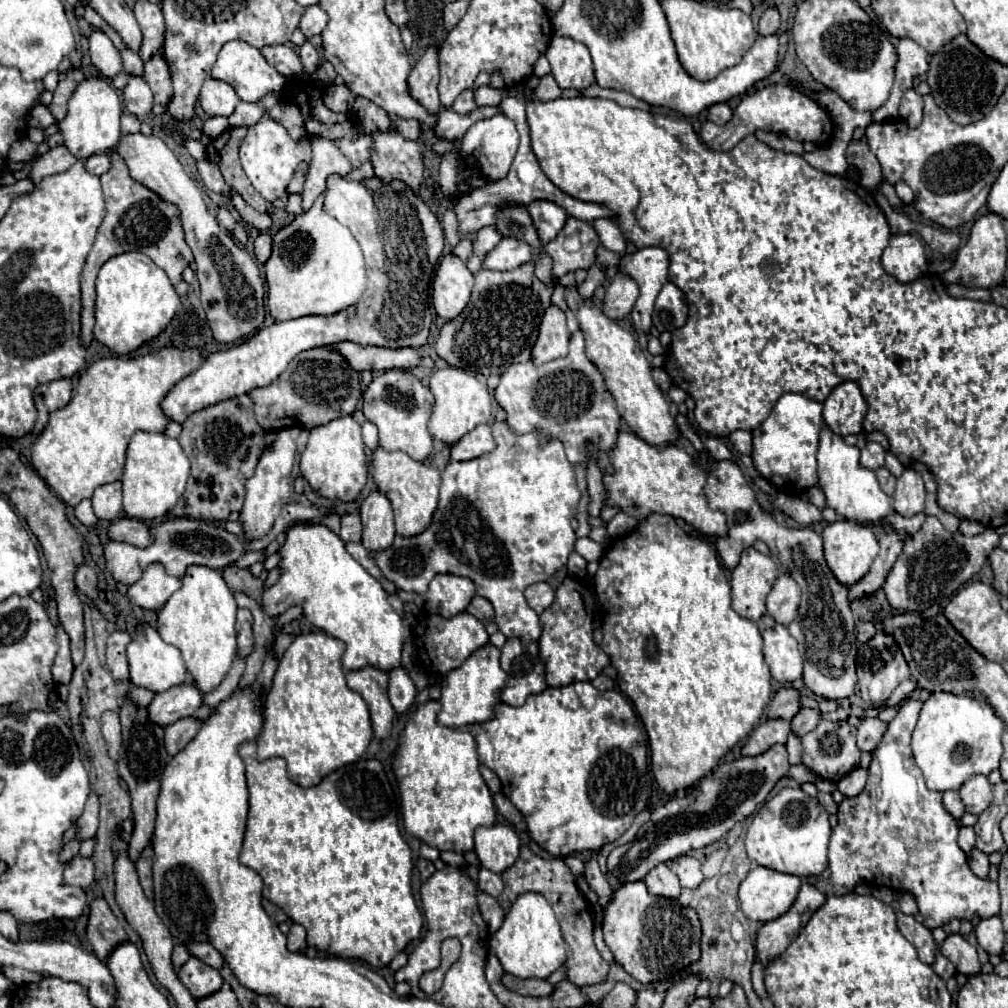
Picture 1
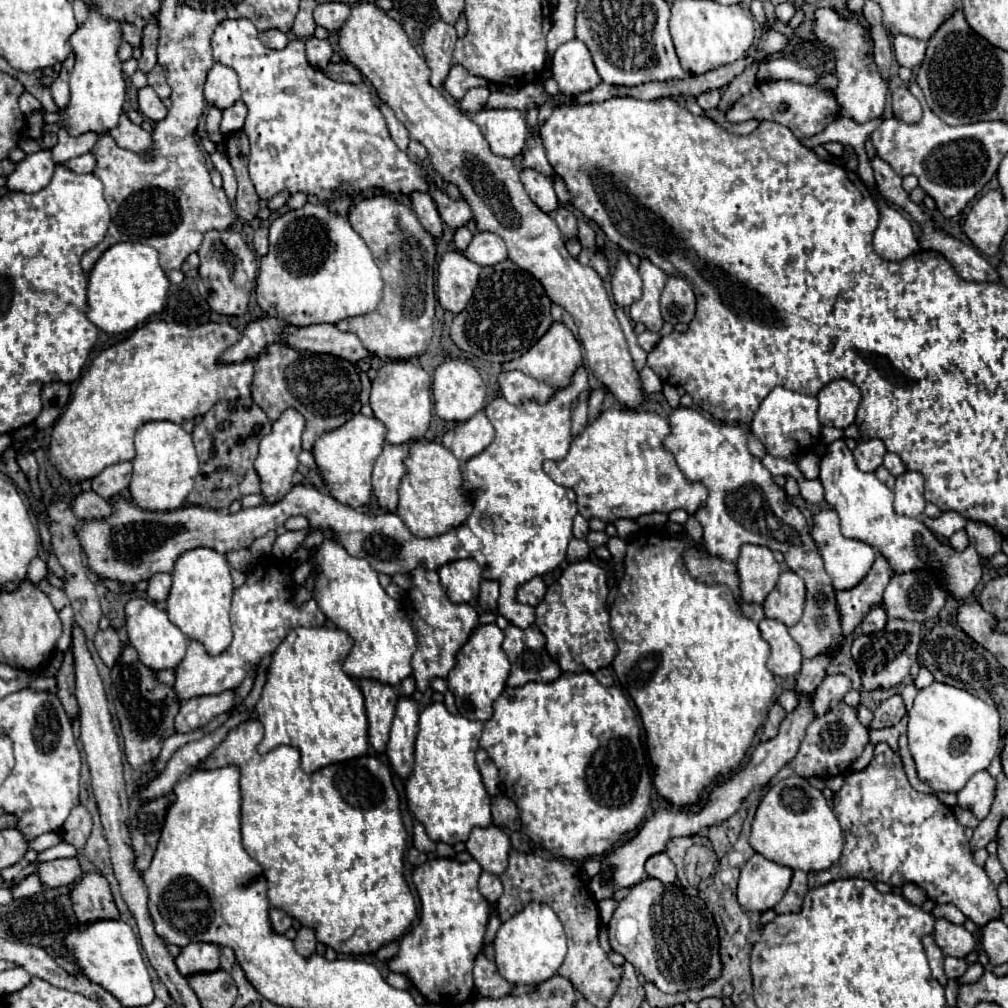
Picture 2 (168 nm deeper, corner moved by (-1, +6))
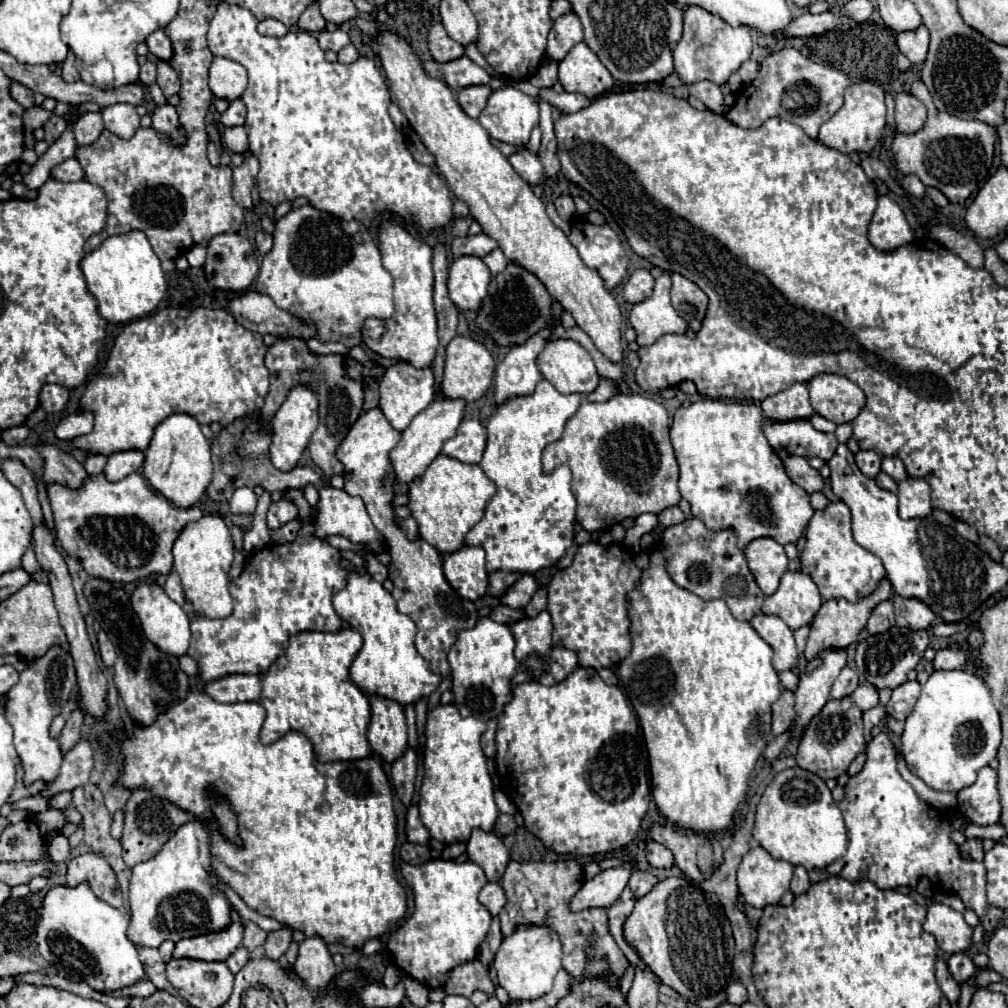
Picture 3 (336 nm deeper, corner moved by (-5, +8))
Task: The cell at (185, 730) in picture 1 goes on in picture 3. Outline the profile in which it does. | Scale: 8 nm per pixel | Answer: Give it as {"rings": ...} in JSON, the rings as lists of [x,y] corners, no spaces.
{"rings":[[[226,675],[206,683],[204,691],[220,703],[258,701],[260,699],[260,677],[258,675]]]}

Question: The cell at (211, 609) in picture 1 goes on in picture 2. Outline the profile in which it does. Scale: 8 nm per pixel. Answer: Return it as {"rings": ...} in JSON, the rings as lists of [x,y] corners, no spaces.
{"rings":[[[198,547],[182,553],[174,565],[172,589],[166,601],[166,613],[170,621],[192,641],[202,641],[210,655],[224,653],[232,641],[230,629],[230,601],[234,595],[230,567],[224,555],[214,549]]]}

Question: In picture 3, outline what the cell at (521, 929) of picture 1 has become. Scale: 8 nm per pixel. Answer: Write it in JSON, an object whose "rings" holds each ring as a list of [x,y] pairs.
{"rings":[[[518,927],[510,937],[504,937],[496,959],[494,969],[498,983],[508,991],[510,1001],[534,1001],[550,993],[556,973],[562,969],[562,943],[556,933],[548,927]]]}

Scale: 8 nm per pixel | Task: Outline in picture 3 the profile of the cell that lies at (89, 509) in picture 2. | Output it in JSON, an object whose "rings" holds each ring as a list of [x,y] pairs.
{"rings":[[[40,443],[38,451],[46,461],[46,481],[48,483],[64,483],[70,487],[80,487],[86,479],[84,467],[68,453],[60,451],[56,445]]]}

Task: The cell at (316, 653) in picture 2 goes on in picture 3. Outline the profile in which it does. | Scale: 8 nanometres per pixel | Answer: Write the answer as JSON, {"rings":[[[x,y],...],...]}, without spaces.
{"rings":[[[344,627],[338,633],[304,631],[290,639],[286,653],[276,659],[268,673],[262,677],[262,697],[260,703],[266,709],[266,721],[260,731],[260,741],[264,745],[278,741],[288,731],[302,731],[314,745],[320,761],[352,761],[370,755],[370,743],[366,739],[366,729],[370,723],[370,703],[368,697],[350,681],[348,669],[362,647],[362,637],[358,631]]]}

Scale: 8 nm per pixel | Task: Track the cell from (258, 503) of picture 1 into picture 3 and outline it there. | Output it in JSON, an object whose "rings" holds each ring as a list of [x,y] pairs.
{"rings":[[[298,383],[296,387],[290,389],[286,401],[282,403],[282,407],[278,409],[278,413],[272,419],[272,445],[270,445],[270,459],[274,463],[274,467],[278,467],[280,471],[290,471],[298,465],[298,459],[302,455],[302,451],[306,449],[312,433],[316,431],[318,425],[318,397],[316,391],[310,389],[306,383]]]}

